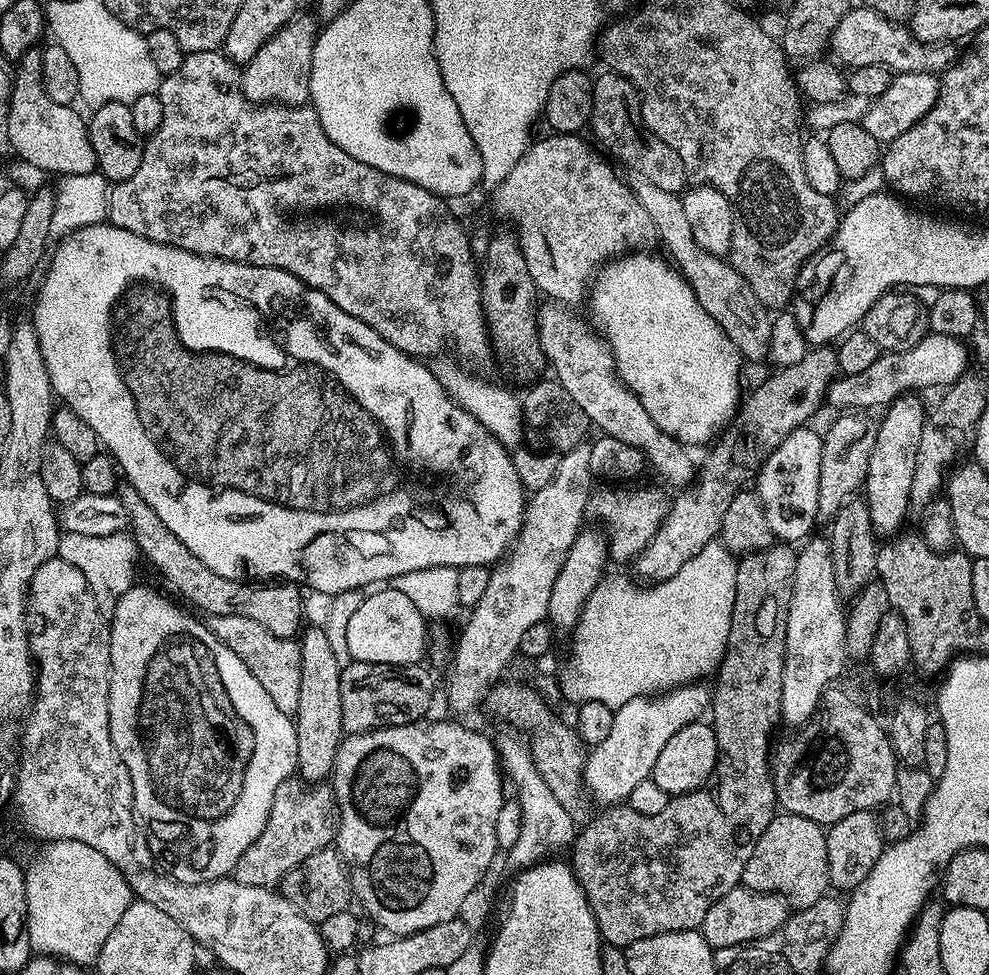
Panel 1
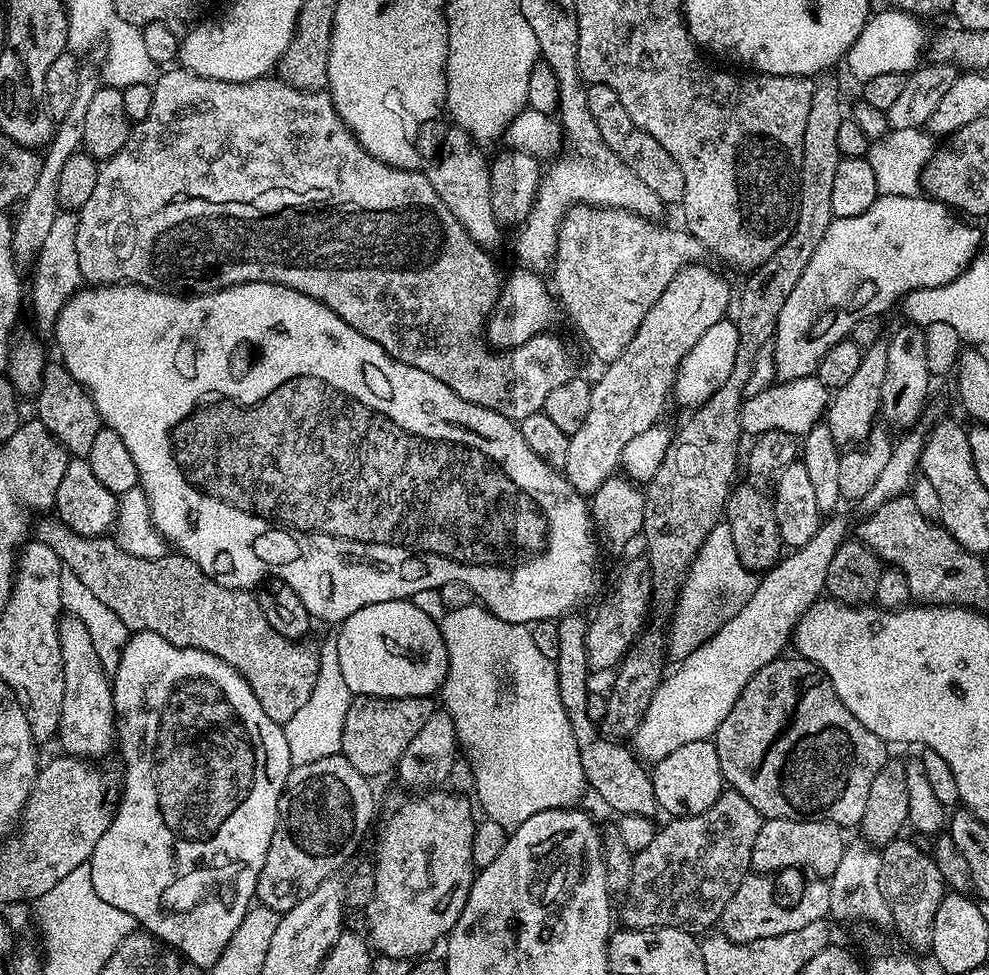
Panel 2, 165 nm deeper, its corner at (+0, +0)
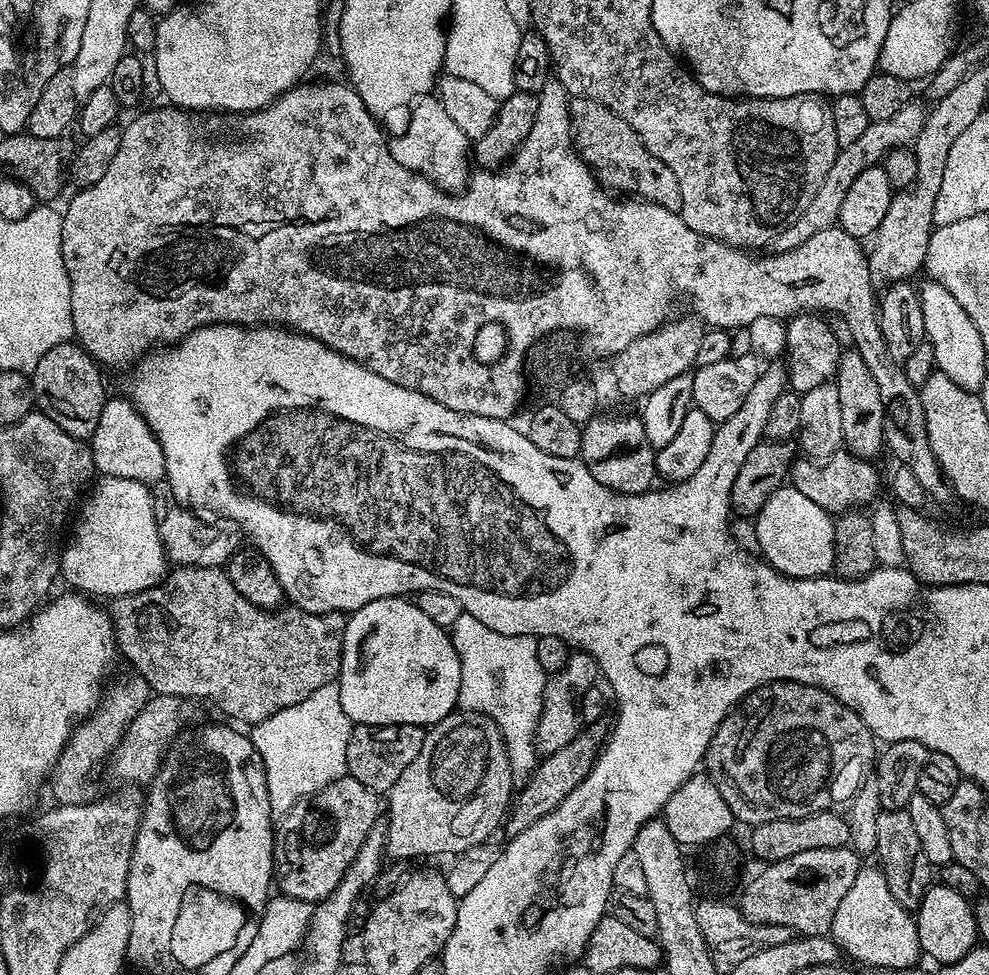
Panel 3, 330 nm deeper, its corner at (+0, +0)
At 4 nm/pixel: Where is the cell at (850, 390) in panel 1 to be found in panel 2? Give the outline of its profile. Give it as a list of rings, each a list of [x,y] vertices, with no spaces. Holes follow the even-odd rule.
[[[815,375],[806,378],[798,378],[797,380],[786,380],[775,383],[771,388],[762,390],[758,394],[747,397],[740,406],[740,431],[749,437],[755,438],[761,436],[764,432],[770,430],[782,430],[786,434],[803,438],[809,430],[816,424],[821,423],[822,417],[825,415],[826,409],[830,403],[830,390]]]

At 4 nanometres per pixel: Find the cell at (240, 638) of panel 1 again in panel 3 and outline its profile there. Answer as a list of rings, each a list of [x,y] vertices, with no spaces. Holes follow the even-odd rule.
[[[173,567],[164,579],[144,592],[117,596],[111,601],[110,615],[116,629],[121,657],[133,664],[149,689],[158,696],[183,696],[193,701],[209,700],[228,716],[254,726],[286,706],[310,698],[314,690],[339,677],[342,642],[348,616],[342,612],[307,612],[295,606],[275,610],[254,606],[230,582],[227,571],[219,568]]]

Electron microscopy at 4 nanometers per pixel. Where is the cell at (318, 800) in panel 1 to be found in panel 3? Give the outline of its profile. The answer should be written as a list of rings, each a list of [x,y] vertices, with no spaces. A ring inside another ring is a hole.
[[[347,774],[341,776],[339,780],[330,782],[307,800],[299,800],[289,812],[279,817],[274,828],[272,859],[275,887],[277,889],[280,887],[279,891],[290,899],[300,899],[311,905],[325,900],[336,889],[338,882],[342,882],[342,874],[346,874],[350,862],[354,862],[354,854],[358,854],[358,846],[366,842],[366,834],[370,834],[370,830],[378,823],[381,816],[381,797]]]

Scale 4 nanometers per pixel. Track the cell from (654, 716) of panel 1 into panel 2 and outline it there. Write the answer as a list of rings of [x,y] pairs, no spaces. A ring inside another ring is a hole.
[[[840,512],[825,517],[814,538],[806,546],[793,549],[781,557],[775,567],[763,573],[757,581],[754,594],[750,596],[746,606],[742,606],[742,610],[727,617],[709,640],[702,642],[702,646],[698,646],[688,656],[683,657],[677,663],[680,665],[673,672],[671,669],[661,679],[654,690],[654,696],[650,698],[650,704],[646,706],[646,714],[642,722],[630,737],[631,747],[645,765],[654,766],[659,760],[666,758],[666,754],[678,750],[678,746],[686,746],[686,742],[713,739],[719,726],[722,725],[722,720],[733,709],[734,702],[737,702],[739,694],[754,678],[754,674],[758,674],[762,667],[780,658],[787,644],[789,647],[790,637],[796,630],[796,623],[808,613],[808,607],[815,604],[825,591],[826,575],[830,570],[835,550],[838,550],[838,546],[844,544],[849,536],[849,531],[846,532],[846,520]]]

